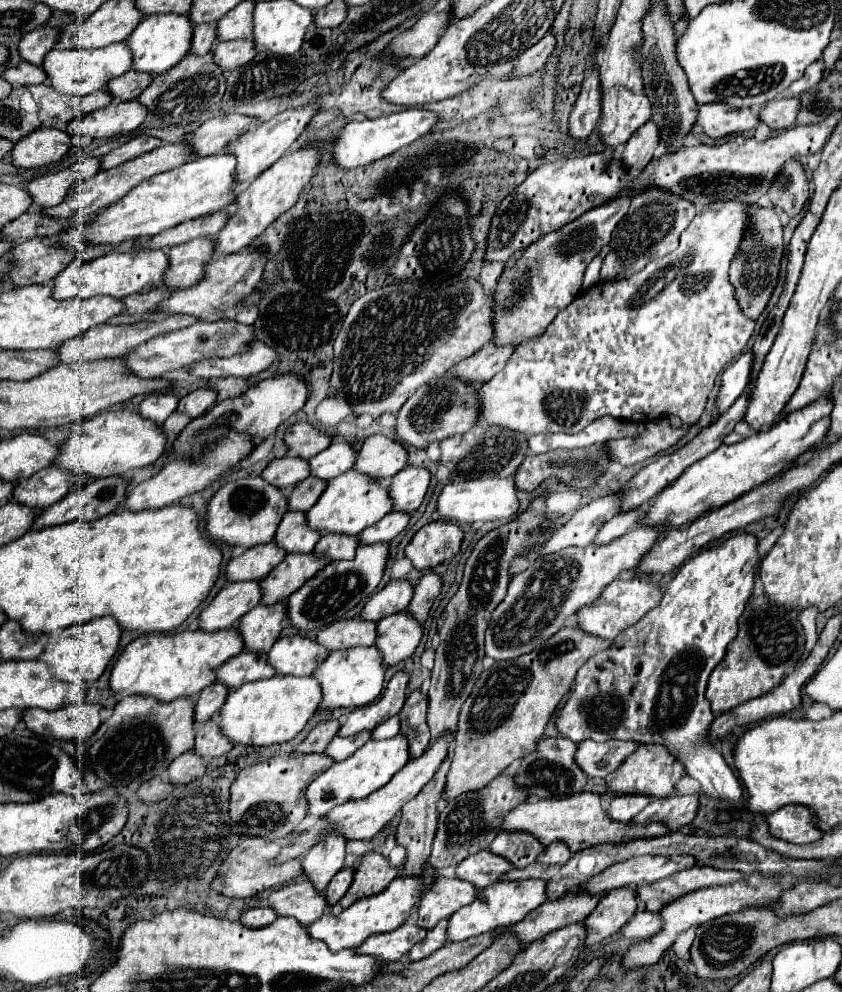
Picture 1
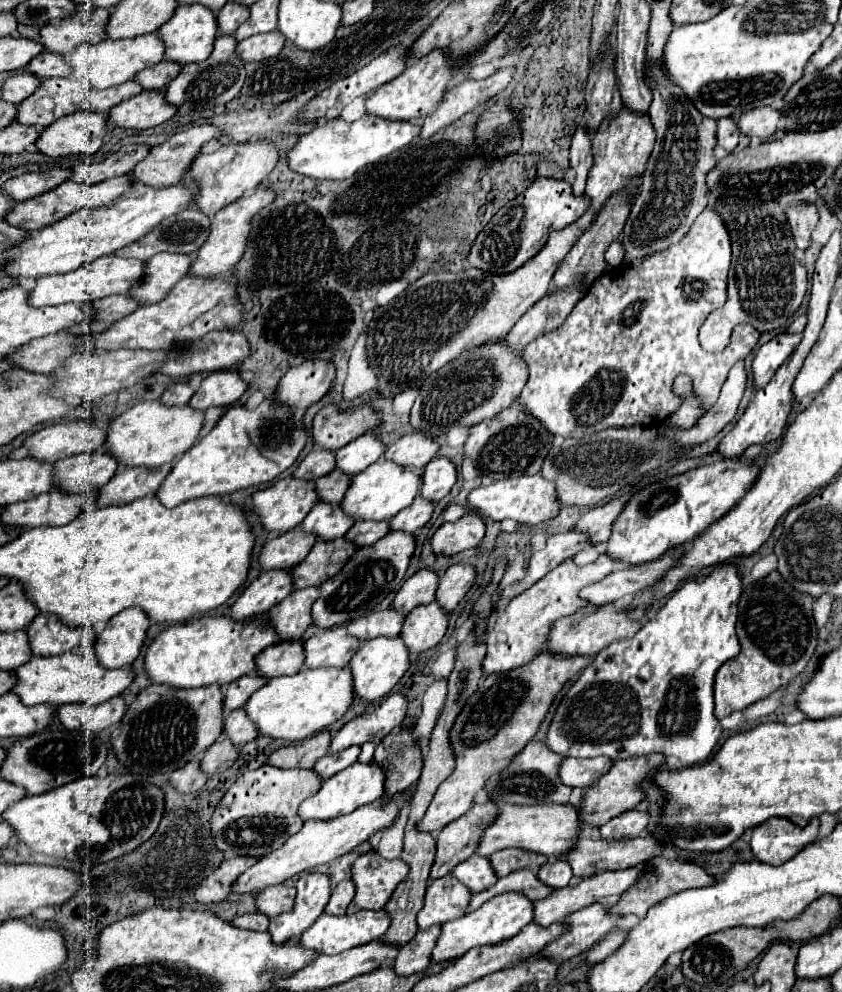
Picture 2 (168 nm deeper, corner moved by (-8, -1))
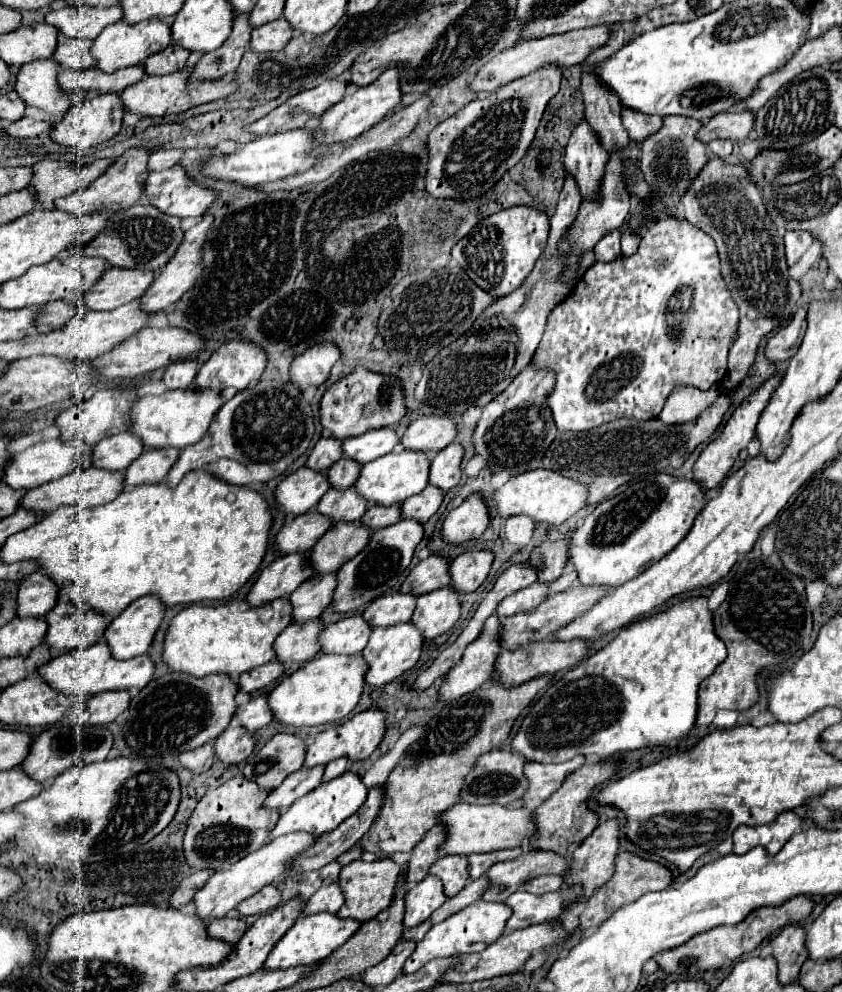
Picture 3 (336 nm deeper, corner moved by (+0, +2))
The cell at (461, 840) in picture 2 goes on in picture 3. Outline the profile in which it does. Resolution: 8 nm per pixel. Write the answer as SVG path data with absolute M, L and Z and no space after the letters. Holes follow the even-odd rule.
M435 825L411 851L409 863L407 863L407 883L419 883L423 881L423 877L429 873L429 865L433 865L433 861L437 861L439 851L437 845L445 839L445 827L443 825Z

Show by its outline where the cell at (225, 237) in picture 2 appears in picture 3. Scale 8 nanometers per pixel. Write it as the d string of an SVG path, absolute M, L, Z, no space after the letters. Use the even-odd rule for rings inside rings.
M205 215L201 223L197 223L193 229L189 229L179 245L179 249L175 251L175 255L169 259L169 263L157 273L157 277L153 279L153 283L149 285L149 289L143 293L141 297L141 311L145 313L157 313L157 311L165 311L169 305L173 305L185 291L189 291L189 285L193 285L193 281L197 281L197 273L201 273L201 245L205 241L205 233L211 225L213 217Z

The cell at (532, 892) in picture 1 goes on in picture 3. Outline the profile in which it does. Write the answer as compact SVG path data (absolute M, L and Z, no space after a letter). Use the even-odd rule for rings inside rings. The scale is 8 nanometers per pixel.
M477 901L465 909L461 909L459 913L451 915L449 919L433 925L427 935L423 937L423 941L417 943L415 951L411 953L411 957L405 961L403 965L403 975L415 973L419 971L425 963L429 963L431 959L445 959L445 957L453 957L453 955L463 955L463 953L479 953L481 949L487 949L497 937L503 935L505 923L509 919L509 907L505 903L487 903L487 901Z

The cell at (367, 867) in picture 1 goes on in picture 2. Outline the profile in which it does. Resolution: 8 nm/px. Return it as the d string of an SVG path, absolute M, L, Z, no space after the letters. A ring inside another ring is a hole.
M367 852L359 856L351 868L353 884L357 888L353 898L353 904L357 906L357 910L381 910L389 900L389 896L393 894L393 890L397 888L397 884L407 876L407 872L409 872L409 866L403 860L385 860L377 852Z

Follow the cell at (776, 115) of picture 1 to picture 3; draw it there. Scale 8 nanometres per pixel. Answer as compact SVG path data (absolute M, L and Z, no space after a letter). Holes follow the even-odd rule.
M749 111L719 113L697 131L697 139L701 143L709 143L713 139L729 139L733 143L739 143L749 137L749 133L753 129L753 117L755 115Z

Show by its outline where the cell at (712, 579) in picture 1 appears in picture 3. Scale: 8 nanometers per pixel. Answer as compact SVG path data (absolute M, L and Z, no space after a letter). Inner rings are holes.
M683 599L665 613L635 621L631 627L621 629L609 645L599 649L589 659L583 659L563 677L553 681L521 721L509 751L519 753L525 761L563 763L575 755L597 755L607 759L621 751L679 741L695 727L699 683L707 679L725 657L727 649L725 643L715 635L707 599Z

